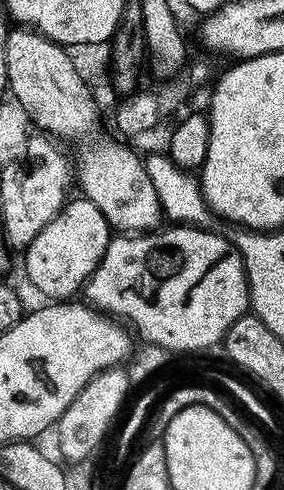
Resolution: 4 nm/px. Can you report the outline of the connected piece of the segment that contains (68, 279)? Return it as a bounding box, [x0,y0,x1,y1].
[23,196,111,300]

